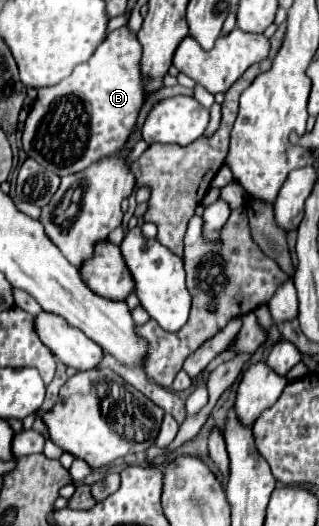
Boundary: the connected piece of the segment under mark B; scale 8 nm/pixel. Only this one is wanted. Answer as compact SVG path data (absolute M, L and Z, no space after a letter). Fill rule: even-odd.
M124 25L112 31L100 43L94 55L86 63L78 65L70 77L66 77L58 85L38 89L38 97L30 109L22 135L22 145L26 155L44 165L48 171L54 171L58 177L64 177L80 173L90 165L98 163L100 159L114 155L118 147L122 149L122 145L128 141L136 125L140 107L144 103L144 93L140 83L140 59L142 59L142 45L138 43L136 33L130 31L128 25Z

